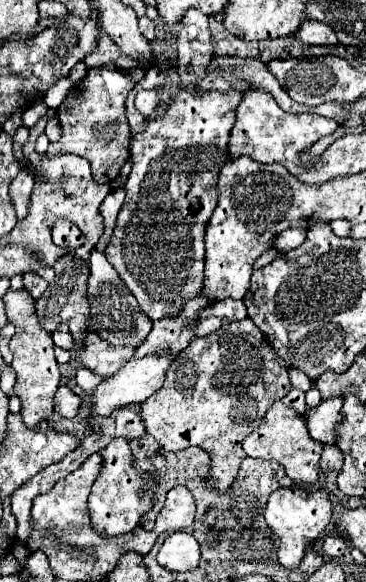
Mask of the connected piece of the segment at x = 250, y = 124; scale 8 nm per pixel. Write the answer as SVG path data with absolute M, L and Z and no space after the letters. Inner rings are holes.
M245 92L241 104L237 106L237 122L231 130L229 140L229 152L233 158L249 156L261 164L279 162L283 164L291 174L295 174L303 184L323 184L333 178L333 164L323 162L321 158L311 166L303 168L299 164L299 154L305 152L309 146L315 144L315 140L331 134L337 128L335 120L317 116L317 114L289 114L283 112L277 102L267 92ZM295 122L295 126L291 126Z

